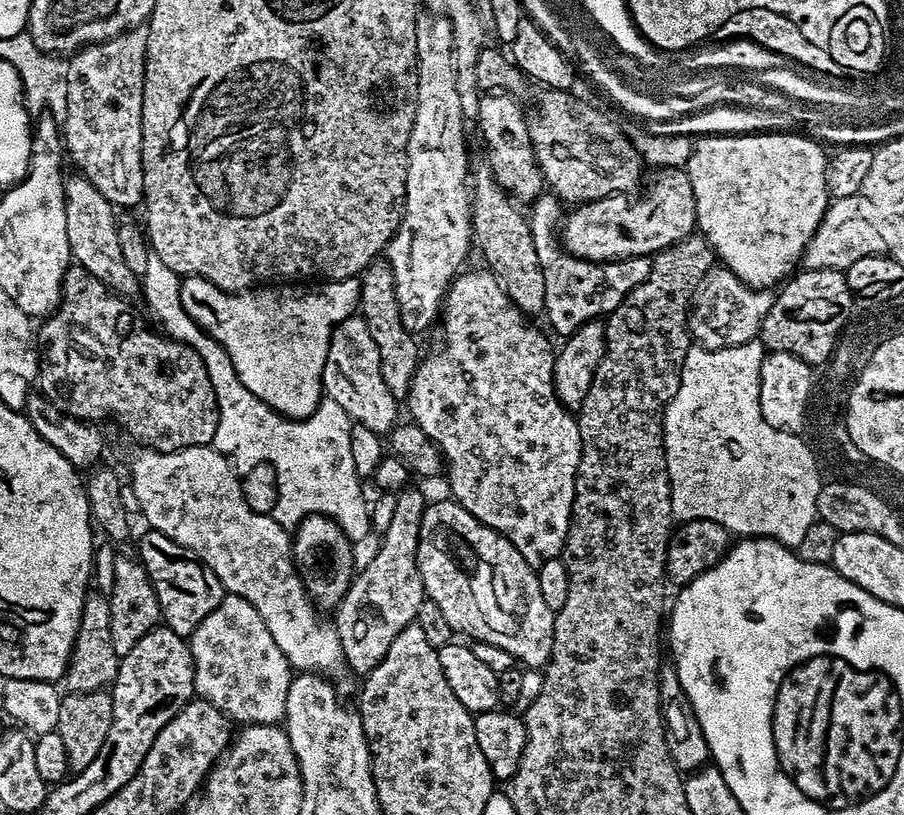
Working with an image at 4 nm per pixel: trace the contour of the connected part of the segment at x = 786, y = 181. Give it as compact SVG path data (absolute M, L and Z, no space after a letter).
M764 130L761 136L740 136L737 140L724 139L697 140L688 153L686 171L690 178L690 186L695 189L696 228L699 229L699 235L708 241L709 246L716 253L719 263L721 265L724 263L737 276L737 281L740 284L748 284L752 288L772 290L781 281L787 281L793 275L794 269L801 263L804 248L810 242L811 236L818 230L823 214L828 208L829 203L826 201L826 156L824 158L824 152L820 149L823 147L818 146L817 142L796 142L794 138L774 134L771 130Z

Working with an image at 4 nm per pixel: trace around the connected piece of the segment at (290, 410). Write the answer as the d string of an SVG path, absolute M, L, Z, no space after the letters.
M191 274L185 275L180 282L180 297L186 314L226 350L239 381L274 411L293 420L304 420L312 416L317 405L322 402L322 374L332 331L347 316L357 311L360 302L359 279L309 284L312 285L306 290L284 290L280 293L276 286L271 287L274 288L271 291L264 289L267 287L256 286L246 288L243 292L227 292L213 280Z

